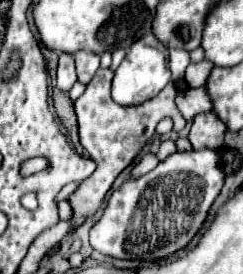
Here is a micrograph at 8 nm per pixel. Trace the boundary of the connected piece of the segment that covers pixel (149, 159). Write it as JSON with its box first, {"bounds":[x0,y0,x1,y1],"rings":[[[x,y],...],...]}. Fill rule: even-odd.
{"bounds":[131,153,159,177],"rings":[[[147,153],[145,157],[141,157],[141,161],[131,169],[131,177],[141,177],[141,175],[145,175],[147,171],[151,171],[151,169],[155,169],[155,165],[157,165],[159,161],[157,161],[157,157],[153,155],[153,153]]]}

